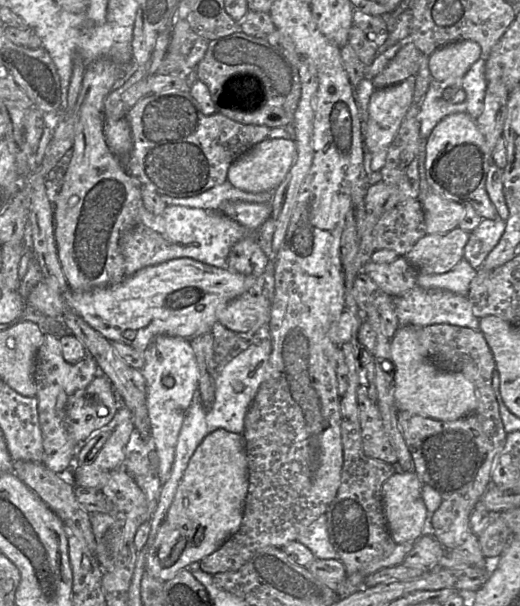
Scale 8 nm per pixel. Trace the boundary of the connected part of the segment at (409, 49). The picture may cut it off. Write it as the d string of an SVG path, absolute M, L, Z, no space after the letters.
M409 37L389 64L371 79L375 89L379 90L415 76L422 56Z

